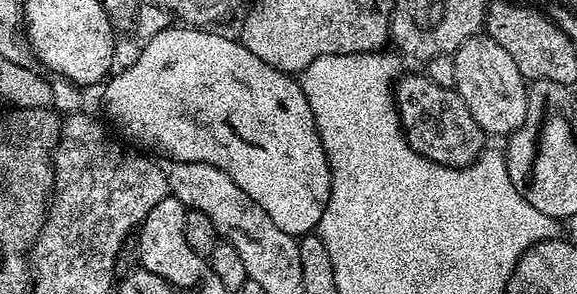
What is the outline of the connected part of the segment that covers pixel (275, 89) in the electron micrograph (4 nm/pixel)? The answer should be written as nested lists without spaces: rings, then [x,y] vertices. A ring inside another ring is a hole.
[[[208,28],[176,29],[147,39],[140,55],[121,74],[113,73],[107,79],[103,87],[107,121],[153,155],[169,154],[172,162],[205,162],[226,172],[282,232],[293,236],[313,233],[328,202],[332,173],[314,124],[314,112],[310,112],[299,81],[266,64],[266,60],[258,60],[235,37],[212,34],[216,32]]]

